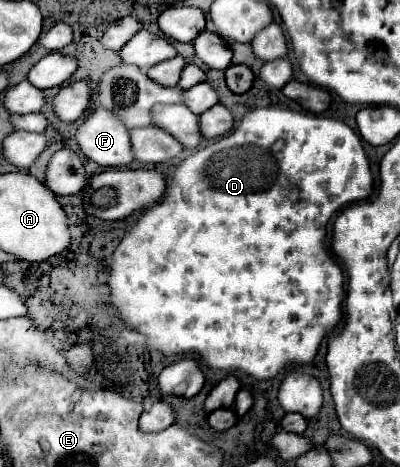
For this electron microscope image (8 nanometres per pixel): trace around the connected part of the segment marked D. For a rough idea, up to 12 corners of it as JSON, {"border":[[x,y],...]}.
{"border":[[254,107],[110,263],[162,355],[258,381],[342,319],[346,123]]}

